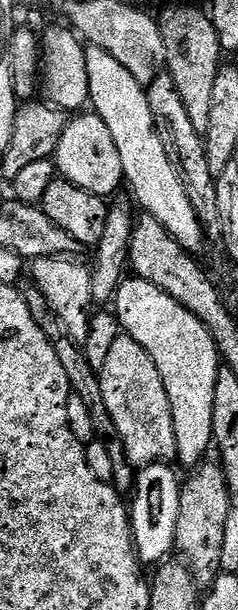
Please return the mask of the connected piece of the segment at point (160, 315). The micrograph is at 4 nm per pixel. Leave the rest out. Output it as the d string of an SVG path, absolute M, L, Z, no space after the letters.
M135 276L125 277L117 288L114 313L121 331L127 337L138 340L138 344L150 352L150 360L154 360L158 376L162 376L162 384L166 384L170 412L174 416L178 462L187 468L199 466L205 461L207 454L204 453L214 446L214 384L218 384L222 369L215 340L198 316L178 304L178 300L166 296L162 288L154 288L154 284Z

